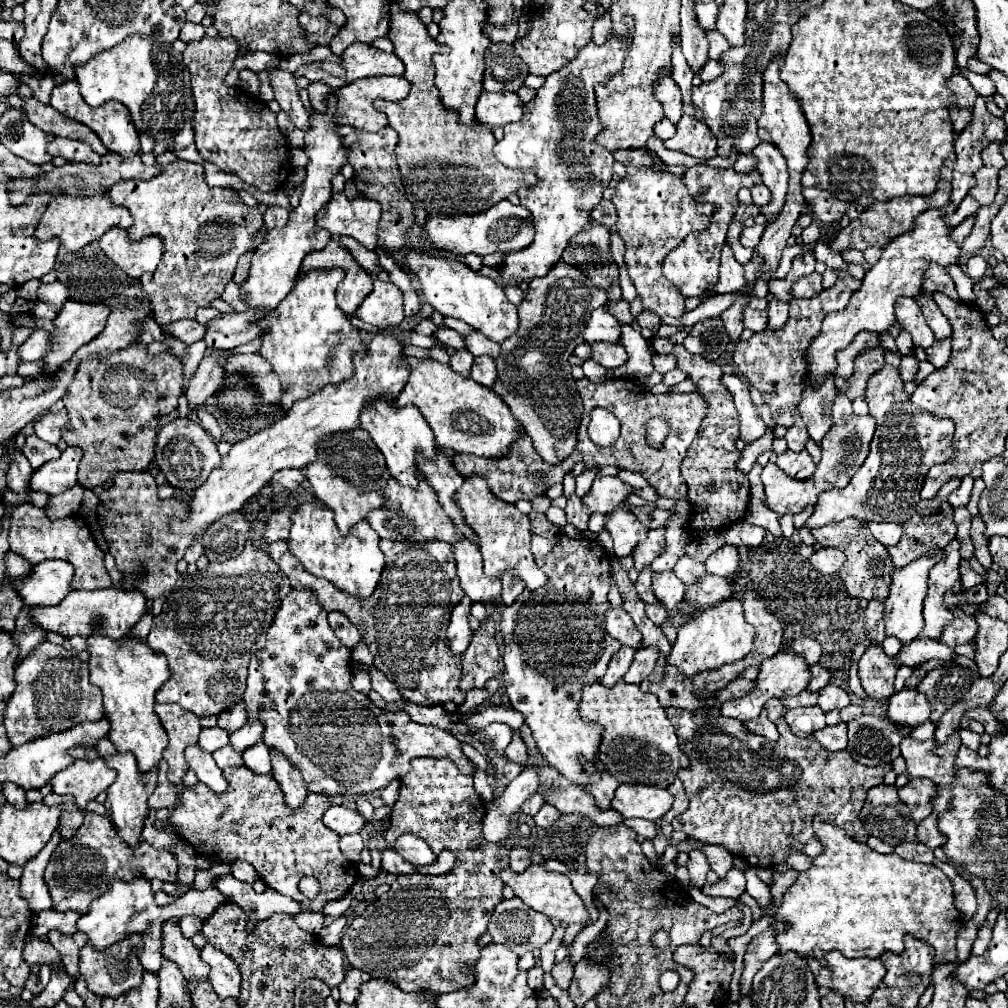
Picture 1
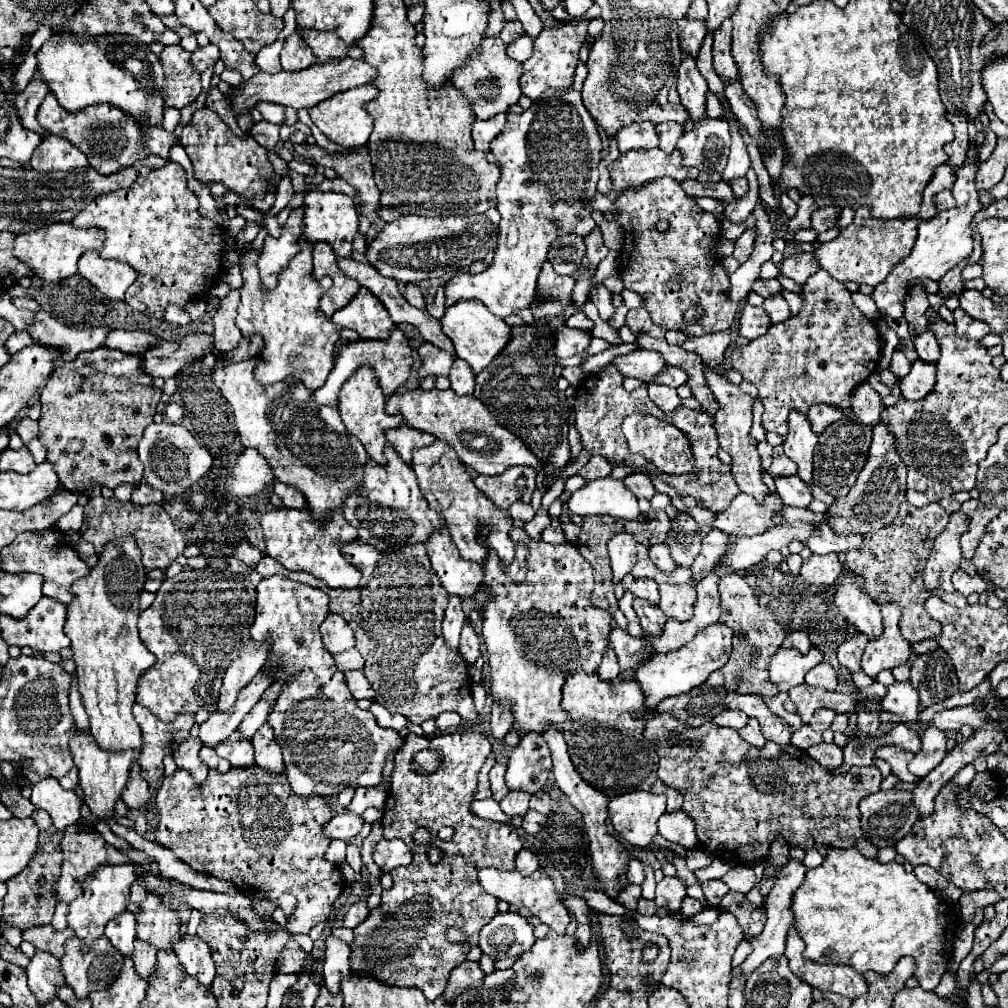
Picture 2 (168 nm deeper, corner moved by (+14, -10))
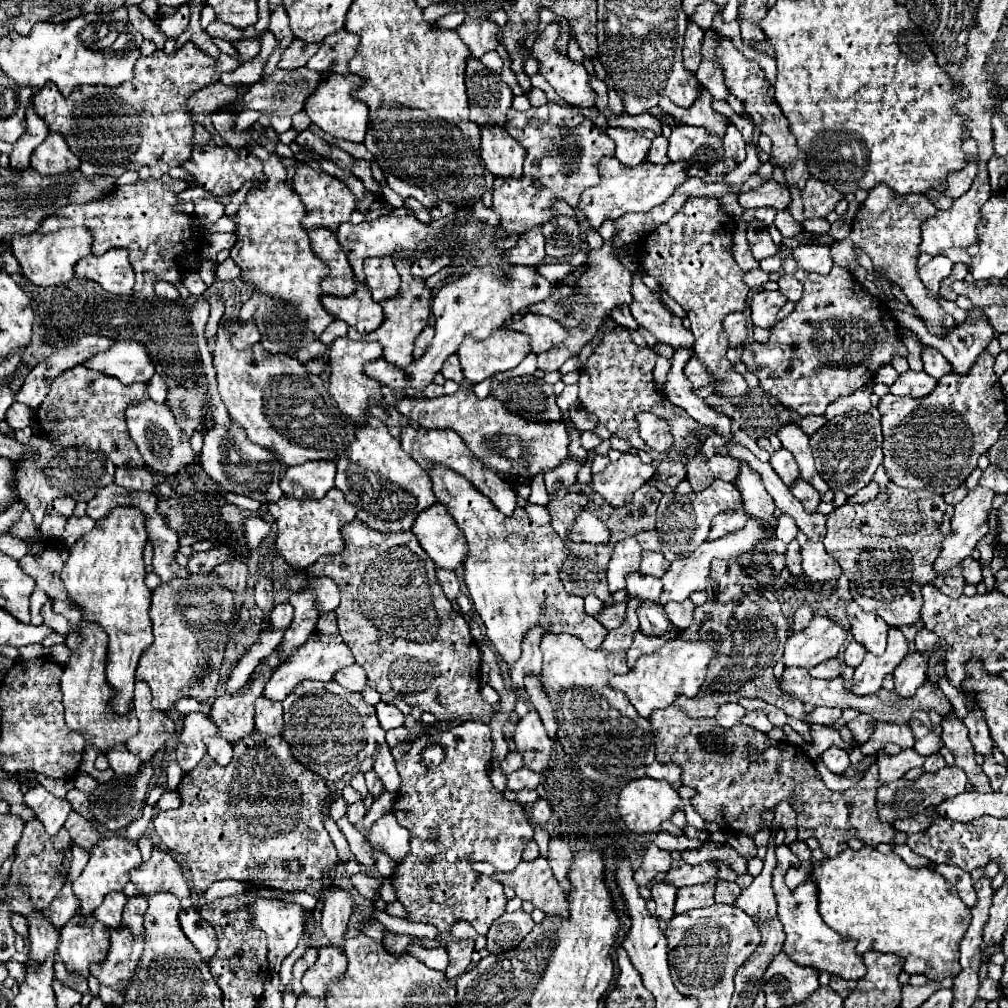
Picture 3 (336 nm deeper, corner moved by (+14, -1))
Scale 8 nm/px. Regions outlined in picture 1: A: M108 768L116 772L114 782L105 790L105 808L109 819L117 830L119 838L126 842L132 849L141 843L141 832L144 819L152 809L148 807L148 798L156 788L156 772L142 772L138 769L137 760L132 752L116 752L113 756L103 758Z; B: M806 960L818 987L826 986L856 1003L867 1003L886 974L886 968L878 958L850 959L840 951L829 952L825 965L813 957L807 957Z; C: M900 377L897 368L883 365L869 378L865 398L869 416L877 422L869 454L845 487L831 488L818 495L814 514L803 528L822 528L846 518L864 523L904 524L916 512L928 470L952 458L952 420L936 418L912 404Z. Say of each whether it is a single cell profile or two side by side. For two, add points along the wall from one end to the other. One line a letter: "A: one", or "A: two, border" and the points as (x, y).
A: one
B: one
C: one

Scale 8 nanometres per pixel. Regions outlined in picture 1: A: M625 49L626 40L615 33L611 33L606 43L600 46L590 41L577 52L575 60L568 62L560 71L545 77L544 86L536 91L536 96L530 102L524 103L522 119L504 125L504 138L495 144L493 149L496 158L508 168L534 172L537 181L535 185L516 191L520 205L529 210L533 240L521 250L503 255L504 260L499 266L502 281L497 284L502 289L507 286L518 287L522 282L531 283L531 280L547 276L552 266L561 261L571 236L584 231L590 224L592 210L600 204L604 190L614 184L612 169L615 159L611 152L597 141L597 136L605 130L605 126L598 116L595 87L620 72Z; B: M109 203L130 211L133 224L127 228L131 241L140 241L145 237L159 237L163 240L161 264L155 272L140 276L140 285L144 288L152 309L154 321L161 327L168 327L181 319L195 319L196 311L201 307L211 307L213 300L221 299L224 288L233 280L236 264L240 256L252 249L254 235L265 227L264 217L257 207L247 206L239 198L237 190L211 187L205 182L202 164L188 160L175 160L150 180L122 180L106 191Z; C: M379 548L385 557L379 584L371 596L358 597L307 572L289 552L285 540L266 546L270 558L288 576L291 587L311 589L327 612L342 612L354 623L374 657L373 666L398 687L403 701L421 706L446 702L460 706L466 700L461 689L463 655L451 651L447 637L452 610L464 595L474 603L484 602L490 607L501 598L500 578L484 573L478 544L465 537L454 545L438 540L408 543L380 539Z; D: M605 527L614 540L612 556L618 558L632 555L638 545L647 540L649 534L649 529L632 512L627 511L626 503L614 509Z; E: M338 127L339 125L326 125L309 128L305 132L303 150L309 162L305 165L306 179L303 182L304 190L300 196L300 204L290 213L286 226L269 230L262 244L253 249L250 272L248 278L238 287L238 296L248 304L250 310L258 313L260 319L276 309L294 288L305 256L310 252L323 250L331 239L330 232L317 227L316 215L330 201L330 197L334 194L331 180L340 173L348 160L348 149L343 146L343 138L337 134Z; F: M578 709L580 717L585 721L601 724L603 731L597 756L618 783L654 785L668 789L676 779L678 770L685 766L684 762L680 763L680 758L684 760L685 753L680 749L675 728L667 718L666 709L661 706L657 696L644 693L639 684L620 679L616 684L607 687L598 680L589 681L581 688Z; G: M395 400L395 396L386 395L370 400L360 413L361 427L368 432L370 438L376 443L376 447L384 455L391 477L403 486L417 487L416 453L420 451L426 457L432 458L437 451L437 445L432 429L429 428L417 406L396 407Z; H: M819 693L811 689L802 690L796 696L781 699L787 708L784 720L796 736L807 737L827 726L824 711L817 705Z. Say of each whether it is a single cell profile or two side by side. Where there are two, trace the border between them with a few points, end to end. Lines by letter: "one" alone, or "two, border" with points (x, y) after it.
A: one
B: one
C: two, border (452, 545), (451, 551), (456, 575), (465, 594)
D: one
E: one
F: one
G: one
H: two, border (817, 705), (802, 707), (787, 709)

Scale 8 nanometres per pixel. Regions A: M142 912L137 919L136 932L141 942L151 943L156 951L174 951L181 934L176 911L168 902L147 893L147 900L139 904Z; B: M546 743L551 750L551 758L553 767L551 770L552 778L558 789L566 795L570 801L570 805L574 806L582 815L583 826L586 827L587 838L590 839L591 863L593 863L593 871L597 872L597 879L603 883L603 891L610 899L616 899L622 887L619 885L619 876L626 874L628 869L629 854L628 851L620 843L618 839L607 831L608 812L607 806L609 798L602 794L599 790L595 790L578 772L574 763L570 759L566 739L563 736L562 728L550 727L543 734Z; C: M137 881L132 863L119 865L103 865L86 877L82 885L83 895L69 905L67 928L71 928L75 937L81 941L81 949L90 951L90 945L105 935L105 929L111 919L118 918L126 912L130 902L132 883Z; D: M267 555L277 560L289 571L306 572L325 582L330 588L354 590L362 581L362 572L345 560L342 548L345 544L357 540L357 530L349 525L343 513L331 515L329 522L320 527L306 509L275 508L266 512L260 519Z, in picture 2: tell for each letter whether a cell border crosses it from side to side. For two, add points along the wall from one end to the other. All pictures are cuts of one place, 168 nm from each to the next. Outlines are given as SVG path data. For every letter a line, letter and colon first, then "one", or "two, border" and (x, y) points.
A: one
B: one
C: one
D: one

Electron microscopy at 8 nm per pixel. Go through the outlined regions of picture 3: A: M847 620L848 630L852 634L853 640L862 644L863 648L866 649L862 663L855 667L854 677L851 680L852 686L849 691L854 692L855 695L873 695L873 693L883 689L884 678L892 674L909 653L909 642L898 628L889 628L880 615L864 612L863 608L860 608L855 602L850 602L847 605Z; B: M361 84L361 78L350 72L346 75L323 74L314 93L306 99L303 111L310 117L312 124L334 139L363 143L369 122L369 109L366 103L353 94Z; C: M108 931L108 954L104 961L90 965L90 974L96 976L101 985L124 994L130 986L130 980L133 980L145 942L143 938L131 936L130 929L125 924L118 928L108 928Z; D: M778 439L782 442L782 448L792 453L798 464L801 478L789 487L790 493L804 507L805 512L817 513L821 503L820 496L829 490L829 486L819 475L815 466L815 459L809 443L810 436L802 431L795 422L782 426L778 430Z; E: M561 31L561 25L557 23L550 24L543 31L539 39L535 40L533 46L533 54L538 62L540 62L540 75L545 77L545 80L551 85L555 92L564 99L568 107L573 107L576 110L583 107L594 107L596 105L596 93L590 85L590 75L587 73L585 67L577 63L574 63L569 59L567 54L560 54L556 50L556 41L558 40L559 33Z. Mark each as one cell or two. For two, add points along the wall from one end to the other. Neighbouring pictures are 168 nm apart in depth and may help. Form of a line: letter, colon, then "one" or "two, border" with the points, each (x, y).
A: two, border (889, 628), (883, 652), (879, 655), (866, 652)
B: one
C: one
D: two, border (800, 478), (805, 480), (820, 495)
E: one

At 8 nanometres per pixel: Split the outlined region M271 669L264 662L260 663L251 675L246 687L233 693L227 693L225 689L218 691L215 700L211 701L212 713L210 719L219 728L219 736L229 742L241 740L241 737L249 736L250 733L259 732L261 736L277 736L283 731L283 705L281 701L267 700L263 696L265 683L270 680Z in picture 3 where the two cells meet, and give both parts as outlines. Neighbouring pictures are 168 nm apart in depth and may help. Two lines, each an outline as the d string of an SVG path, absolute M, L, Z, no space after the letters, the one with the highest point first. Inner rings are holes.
M262 662L251 675L246 687L233 693L227 693L225 689L218 691L215 700L211 701L212 713L209 717L218 726L219 736L231 742L255 732L255 702L263 694L271 672Z
M260 694L255 702L255 732L261 736L277 736L283 731L283 705L281 701L267 700Z

